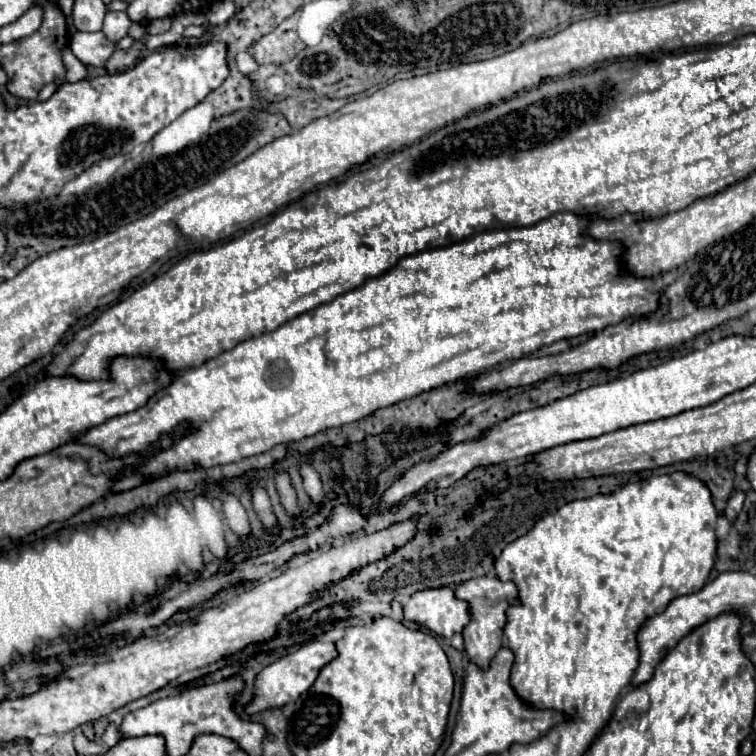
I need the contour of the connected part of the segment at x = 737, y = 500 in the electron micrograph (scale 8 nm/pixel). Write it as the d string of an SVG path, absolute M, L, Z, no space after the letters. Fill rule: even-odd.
M736 491L736 493L732 493L732 497L728 499L728 503L726 503L726 509L724 509L724 515L728 517L728 521L734 521L736 519L736 515L740 513L740 509L742 509L742 503L744 503L744 491Z

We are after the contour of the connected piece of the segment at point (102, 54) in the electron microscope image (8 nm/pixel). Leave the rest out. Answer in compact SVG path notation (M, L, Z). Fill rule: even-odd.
M78 31L72 37L72 51L84 65L104 67L104 63L116 51L116 45L108 41L102 31L96 31L96 33Z

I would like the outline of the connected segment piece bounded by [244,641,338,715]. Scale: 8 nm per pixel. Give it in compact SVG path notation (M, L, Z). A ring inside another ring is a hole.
M310 641L306 645L302 645L300 649L296 649L294 653L288 653L284 657L280 657L278 661L266 665L254 681L254 697L252 701L244 707L246 715L256 715L256 713L264 713L268 709L276 709L276 707L284 707L288 703L294 703L300 695L304 695L312 683L316 681L320 669L330 663L336 657L336 647L334 643L326 643L326 641Z

